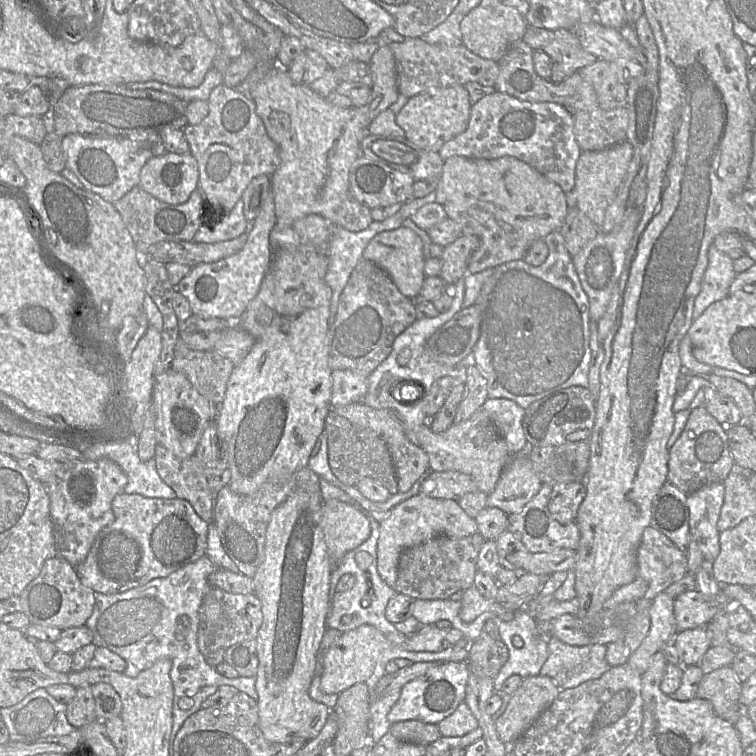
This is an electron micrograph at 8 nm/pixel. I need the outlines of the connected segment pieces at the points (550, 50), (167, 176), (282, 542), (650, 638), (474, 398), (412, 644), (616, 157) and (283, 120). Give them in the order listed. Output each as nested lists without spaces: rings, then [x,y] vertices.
[[[528,25],[522,40],[534,51],[542,51],[550,57],[550,80],[554,83],[565,80],[597,59],[582,48],[576,35],[568,29],[549,30]]]
[[[167,152],[153,156],[143,165],[139,186],[155,198],[177,205],[189,199],[198,187],[198,179],[198,163],[190,152]]]
[[[298,492],[273,510],[266,530],[264,558],[252,577],[263,615],[256,637],[259,725],[271,744],[314,739],[331,711],[309,695],[316,653],[327,629],[332,570],[320,526],[322,504],[321,493]]]
[[[664,591],[651,600],[649,608],[650,628],[638,648],[628,658],[626,664],[643,674],[652,656],[668,643],[673,643],[677,626],[674,616],[674,599]]]
[[[475,364],[465,365],[465,395],[460,402],[453,423],[461,423],[469,419],[488,398],[487,381]]]
[[[422,625],[416,632],[406,636],[402,647],[414,652],[440,652],[465,638],[456,628],[441,629],[435,625]]]
[[[623,141],[600,151],[582,151],[576,163],[575,186],[578,209],[600,228],[607,207],[613,200],[633,157],[633,147]]]
[[[380,45],[369,63],[372,74],[372,92],[368,102],[360,107],[338,107],[314,92],[310,86],[296,84],[287,69],[275,64],[250,93],[256,113],[262,119],[268,136],[275,142],[280,155],[280,165],[271,175],[271,191],[275,201],[276,224],[273,228],[288,228],[309,214],[318,214],[335,225],[335,212],[350,190],[349,172],[361,154],[361,141],[369,134],[372,120],[398,99],[395,59],[388,45]]]

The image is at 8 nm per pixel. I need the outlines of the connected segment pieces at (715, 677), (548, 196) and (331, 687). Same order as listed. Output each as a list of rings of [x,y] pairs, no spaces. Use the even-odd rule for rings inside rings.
[[[725,666],[704,674],[697,691],[697,697],[711,702],[714,712],[721,718],[729,721],[734,712],[739,711],[742,683],[737,679],[731,666]]]
[[[452,156],[444,162],[435,193],[435,202],[443,207],[447,218],[460,226],[462,234],[473,234],[480,240],[478,249],[469,259],[467,274],[523,260],[529,246],[559,230],[568,214],[566,195],[561,187],[529,164],[512,156],[488,160]]]
[[[369,624],[342,633],[324,655],[321,691],[326,694],[340,694],[357,683],[367,682],[373,675],[379,656],[391,646],[392,644],[378,629]]]

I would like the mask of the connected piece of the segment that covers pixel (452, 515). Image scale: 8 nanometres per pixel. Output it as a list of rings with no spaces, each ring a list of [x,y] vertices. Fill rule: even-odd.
[[[418,493],[394,506],[388,517],[380,522],[377,539],[377,571],[382,580],[395,589],[398,562],[401,553],[410,547],[425,543],[439,535],[460,539],[478,532],[477,524],[457,501],[439,499]]]

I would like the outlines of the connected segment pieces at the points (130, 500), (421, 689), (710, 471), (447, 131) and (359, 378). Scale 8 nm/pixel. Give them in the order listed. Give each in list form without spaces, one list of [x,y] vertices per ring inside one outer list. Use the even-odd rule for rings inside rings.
[[[120,494],[117,495],[111,504],[112,511],[114,514],[114,521],[104,528],[96,537],[86,559],[76,566],[77,575],[81,583],[97,593],[102,594],[116,594],[122,593],[132,588],[143,586],[156,578],[164,578],[171,573],[183,568],[184,566],[198,560],[206,554],[207,540],[208,540],[208,527],[209,523],[202,520],[194,510],[193,506],[184,499],[163,499],[163,498],[149,498],[139,494]]]
[[[440,662],[401,688],[400,697],[388,713],[391,724],[400,721],[421,721],[438,724],[451,715],[464,701],[470,670],[466,662]]]
[[[705,407],[695,408],[669,450],[667,482],[689,495],[708,484],[722,483],[733,469],[736,467],[729,450],[727,426],[720,424]]]
[[[463,85],[431,88],[408,99],[395,115],[395,122],[405,132],[405,138],[417,147],[438,152],[442,145],[464,132],[468,126],[472,104]]]
[[[350,370],[331,371],[331,408],[351,403],[362,403],[367,393],[368,376]]]

